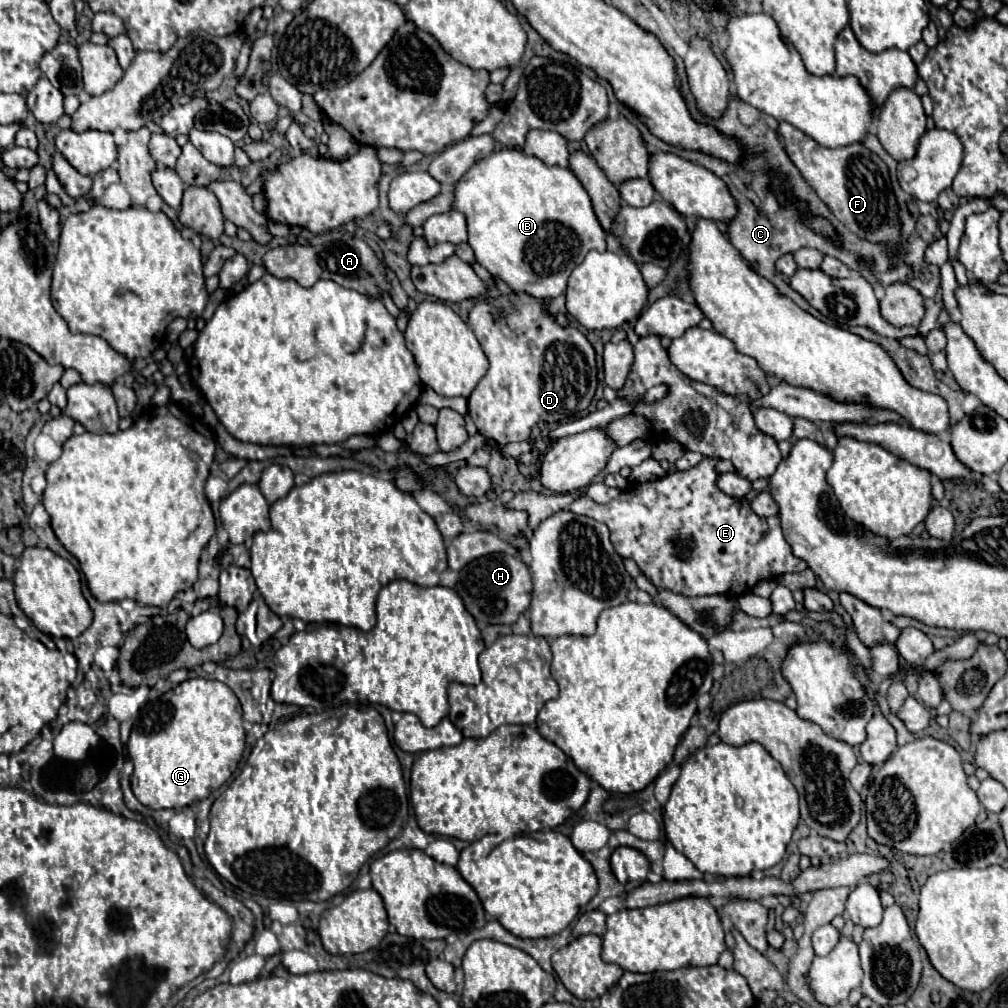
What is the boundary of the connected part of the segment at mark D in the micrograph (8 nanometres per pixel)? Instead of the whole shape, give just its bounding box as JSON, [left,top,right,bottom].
[468,292,596,446]

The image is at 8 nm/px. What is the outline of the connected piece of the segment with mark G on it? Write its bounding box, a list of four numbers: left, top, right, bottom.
[128,678,244,810]

